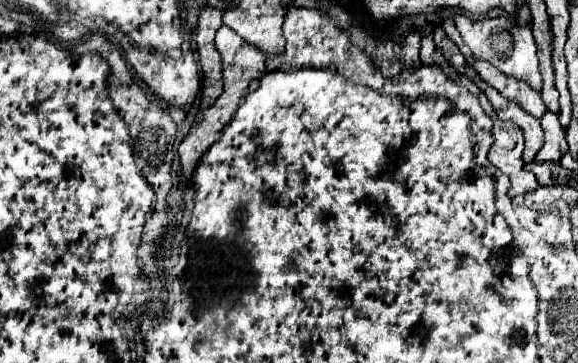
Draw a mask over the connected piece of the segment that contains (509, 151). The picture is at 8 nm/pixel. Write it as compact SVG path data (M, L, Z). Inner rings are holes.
M473 81L468 84L469 91L478 97L484 113L492 119L492 147L488 151L488 161L498 167L502 173L506 173L510 179L518 179L522 173L524 161L522 161L522 147L524 147L524 133L522 129L512 121L502 121L494 115L494 109L484 93Z

